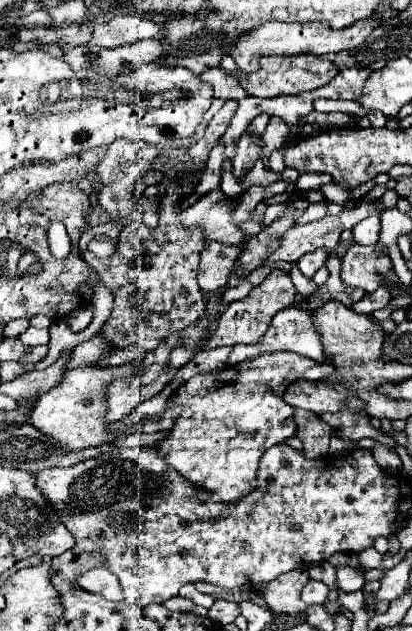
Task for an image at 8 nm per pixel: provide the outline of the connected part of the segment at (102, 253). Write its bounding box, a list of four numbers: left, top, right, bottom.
[88,239,116,257]

